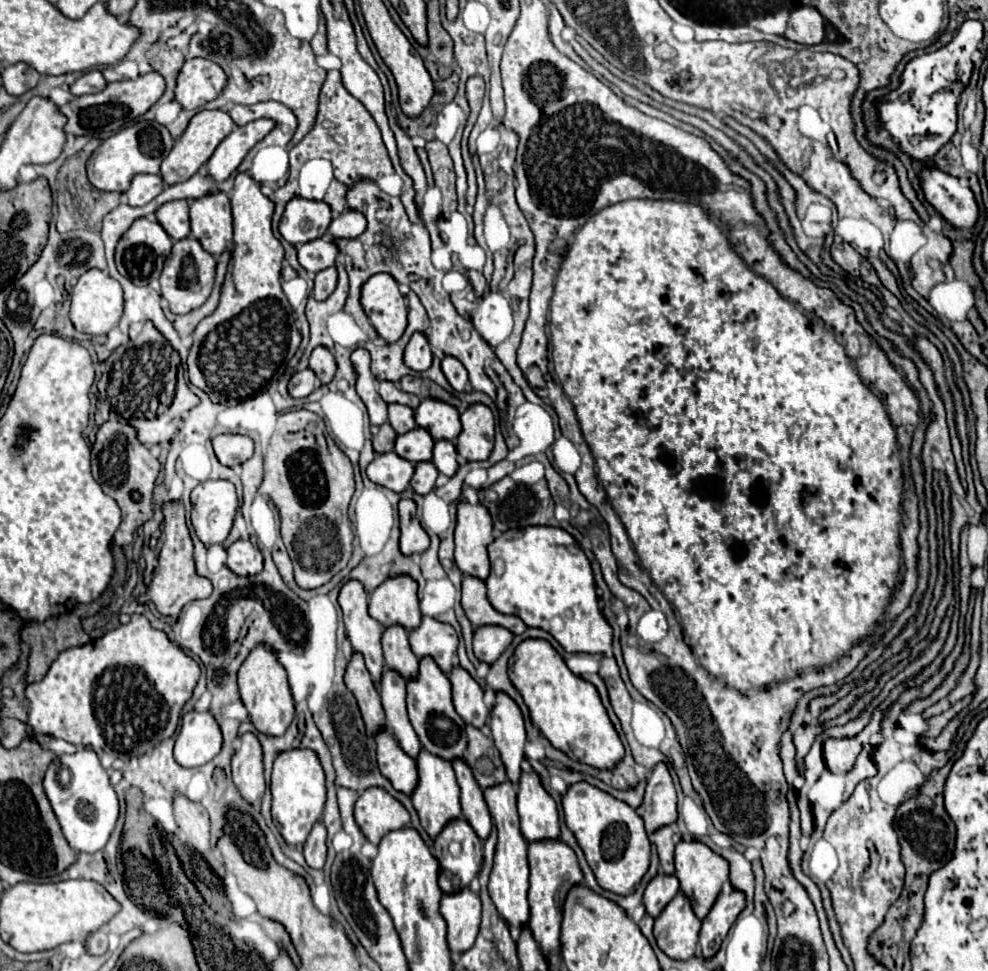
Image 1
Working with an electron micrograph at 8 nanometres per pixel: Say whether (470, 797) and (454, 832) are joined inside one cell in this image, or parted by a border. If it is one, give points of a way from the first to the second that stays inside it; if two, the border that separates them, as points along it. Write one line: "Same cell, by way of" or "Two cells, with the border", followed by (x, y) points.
Two cells, with the border (462, 817), (465, 820), (467, 820), (469, 826), (473, 828), (475, 834), (477, 834), (478, 839), (481, 839), (482, 841)

